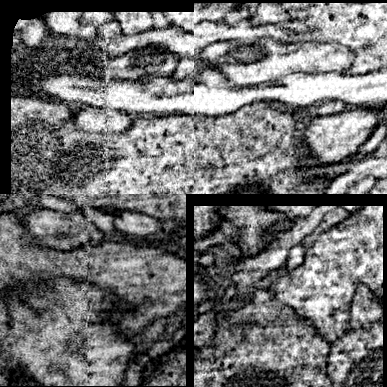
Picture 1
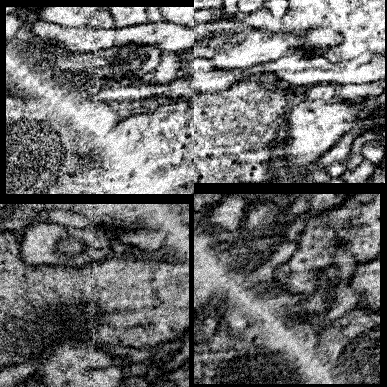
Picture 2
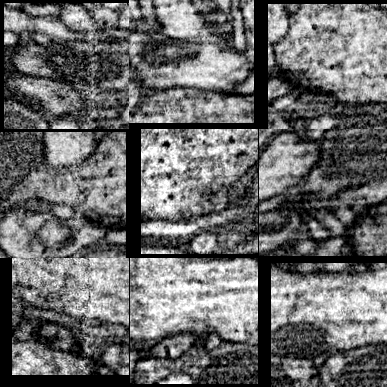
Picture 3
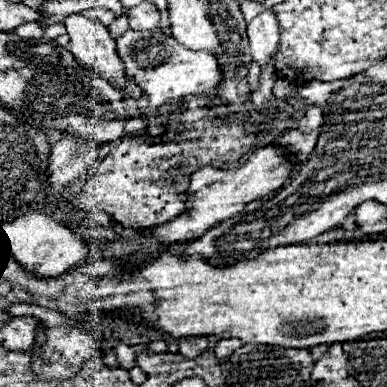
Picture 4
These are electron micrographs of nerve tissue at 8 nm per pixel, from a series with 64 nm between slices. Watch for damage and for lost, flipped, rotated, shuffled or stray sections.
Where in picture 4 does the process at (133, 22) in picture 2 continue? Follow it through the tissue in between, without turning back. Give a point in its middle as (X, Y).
(145, 17)

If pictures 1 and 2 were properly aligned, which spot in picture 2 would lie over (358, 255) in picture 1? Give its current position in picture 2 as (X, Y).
(351, 236)

